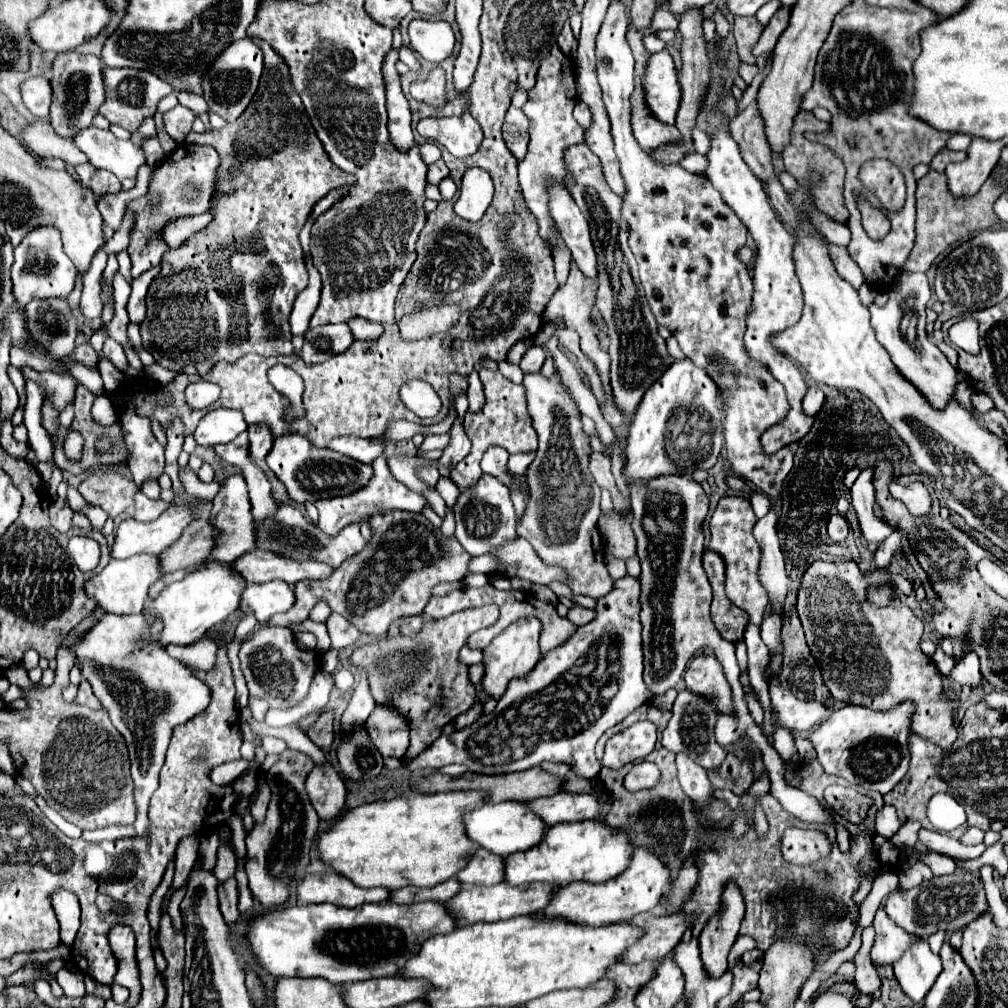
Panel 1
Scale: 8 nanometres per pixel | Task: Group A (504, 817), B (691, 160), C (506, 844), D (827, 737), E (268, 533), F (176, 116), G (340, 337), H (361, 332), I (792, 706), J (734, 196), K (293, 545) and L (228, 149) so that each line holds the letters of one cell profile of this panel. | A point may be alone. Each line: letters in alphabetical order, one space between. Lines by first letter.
A C
B
D
E K
F
G
H
I
J
L

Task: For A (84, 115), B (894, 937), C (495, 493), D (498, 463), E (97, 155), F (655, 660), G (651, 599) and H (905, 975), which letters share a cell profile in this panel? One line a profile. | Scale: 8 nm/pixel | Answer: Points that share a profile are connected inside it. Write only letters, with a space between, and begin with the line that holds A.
A
B
C
D
E
F G
H

